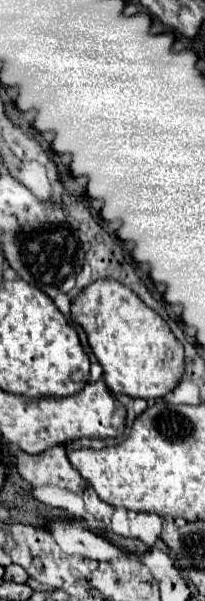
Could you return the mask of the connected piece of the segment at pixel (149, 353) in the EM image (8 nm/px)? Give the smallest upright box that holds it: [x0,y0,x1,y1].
[71,278,185,400]

